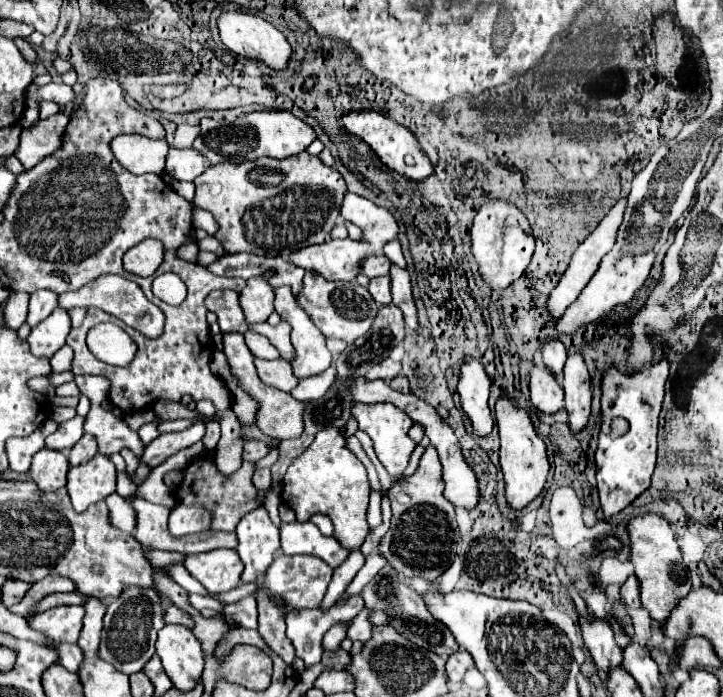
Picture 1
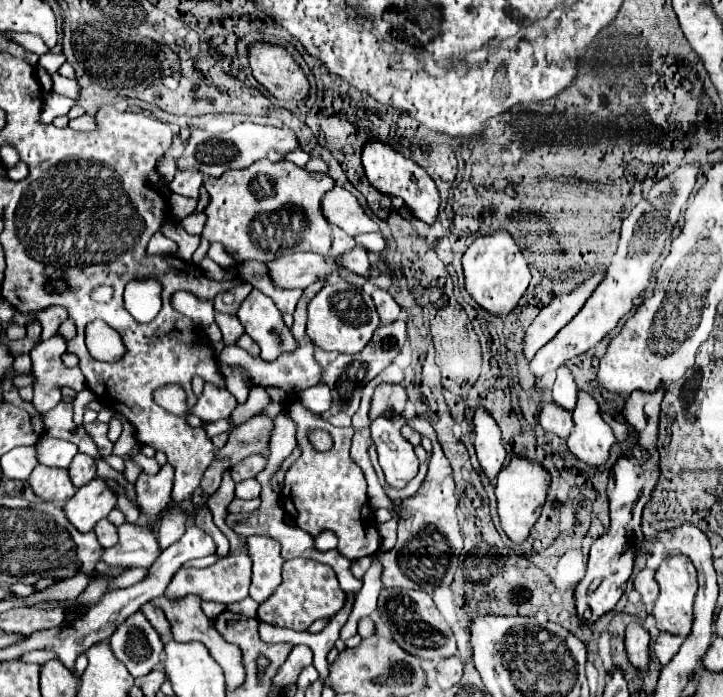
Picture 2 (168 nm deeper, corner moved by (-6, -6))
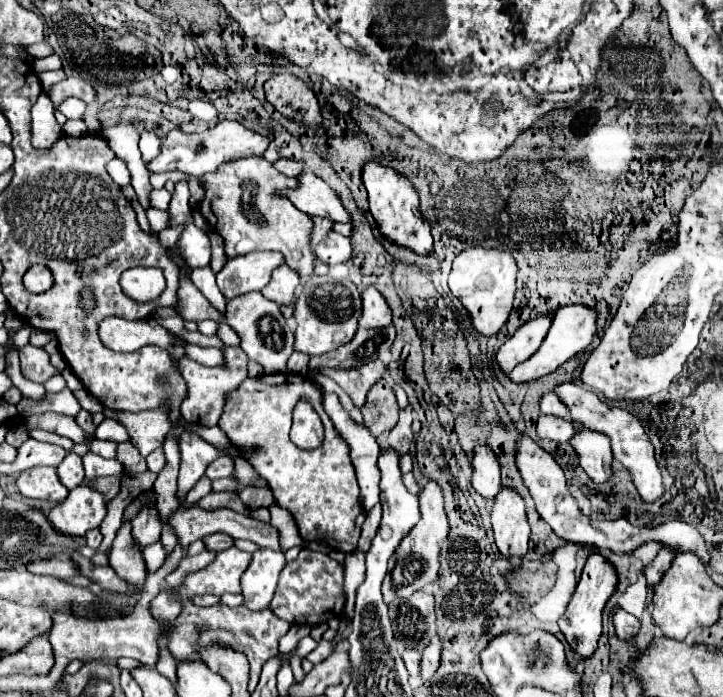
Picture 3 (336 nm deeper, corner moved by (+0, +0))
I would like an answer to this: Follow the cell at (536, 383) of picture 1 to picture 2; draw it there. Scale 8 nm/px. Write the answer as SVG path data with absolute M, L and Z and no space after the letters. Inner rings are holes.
M553 400L543 404L541 414L539 414L539 424L543 430L555 432L563 440L569 436L569 432L573 428L571 412L567 412L565 408L559 408L559 404L555 404Z

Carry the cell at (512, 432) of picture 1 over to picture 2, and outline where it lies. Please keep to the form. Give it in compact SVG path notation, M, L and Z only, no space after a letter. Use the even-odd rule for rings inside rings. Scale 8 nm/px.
M513 456L509 466L505 466L495 484L495 496L497 496L497 506L499 506L499 518L505 534L513 542L523 542L529 536L529 530L533 524L539 520L541 510L547 500L547 492L551 486L551 474L535 460L529 460L525 456Z

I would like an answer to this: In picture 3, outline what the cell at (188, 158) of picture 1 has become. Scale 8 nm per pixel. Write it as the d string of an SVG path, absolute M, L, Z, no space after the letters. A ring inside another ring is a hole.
M179 182L179 184L175 186L175 192L173 192L173 198L171 198L171 204L169 204L167 214L169 214L169 228L185 226L187 220L191 218L187 182Z

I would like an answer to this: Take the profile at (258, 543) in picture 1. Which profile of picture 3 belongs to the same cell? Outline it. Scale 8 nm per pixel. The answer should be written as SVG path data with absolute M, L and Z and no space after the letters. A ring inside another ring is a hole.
M261 548L253 552L251 566L241 578L243 588L243 604L249 610L265 610L273 600L279 572L285 566L283 552L275 552L269 548Z

